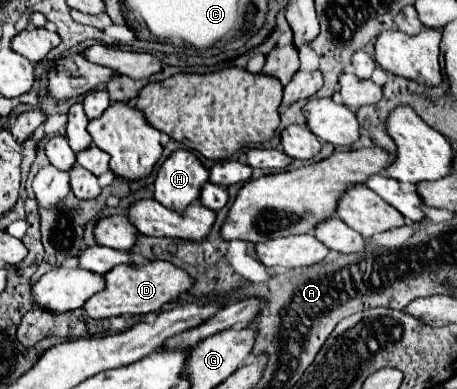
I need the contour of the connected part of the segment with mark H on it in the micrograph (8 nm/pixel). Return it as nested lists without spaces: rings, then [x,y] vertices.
[[[187,149],[175,151],[161,167],[155,179],[155,199],[171,211],[183,213],[185,207],[199,199],[209,171]]]

